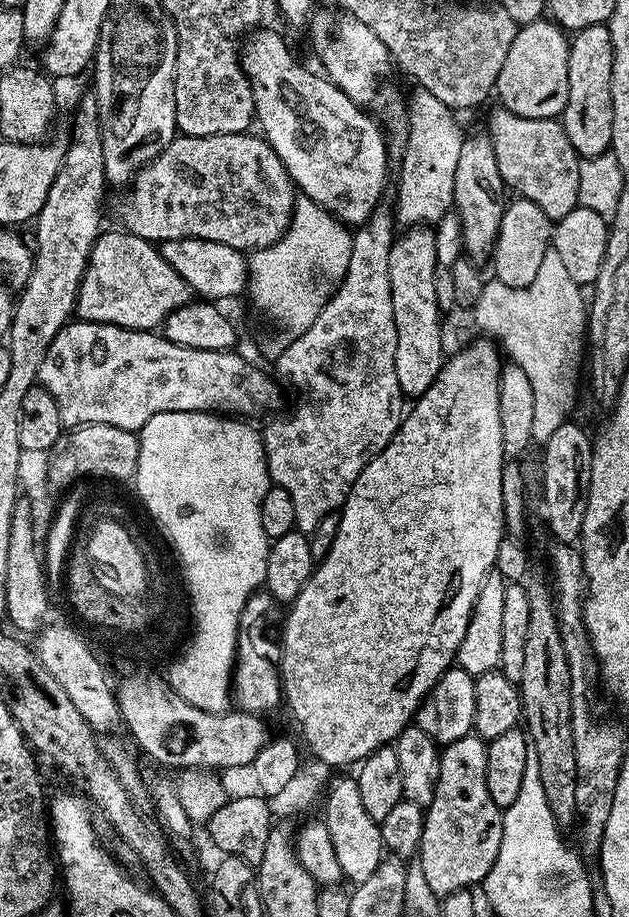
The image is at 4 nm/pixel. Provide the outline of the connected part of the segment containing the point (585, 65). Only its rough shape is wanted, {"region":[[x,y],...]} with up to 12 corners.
{"region":[[586,26],[568,46],[562,123],[581,158],[612,147],[612,39]]}

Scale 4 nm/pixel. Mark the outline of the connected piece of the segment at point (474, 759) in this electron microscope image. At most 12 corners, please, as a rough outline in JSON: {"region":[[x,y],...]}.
{"region":[[485,741],[443,745],[418,853],[439,898],[479,885],[502,809]]}

